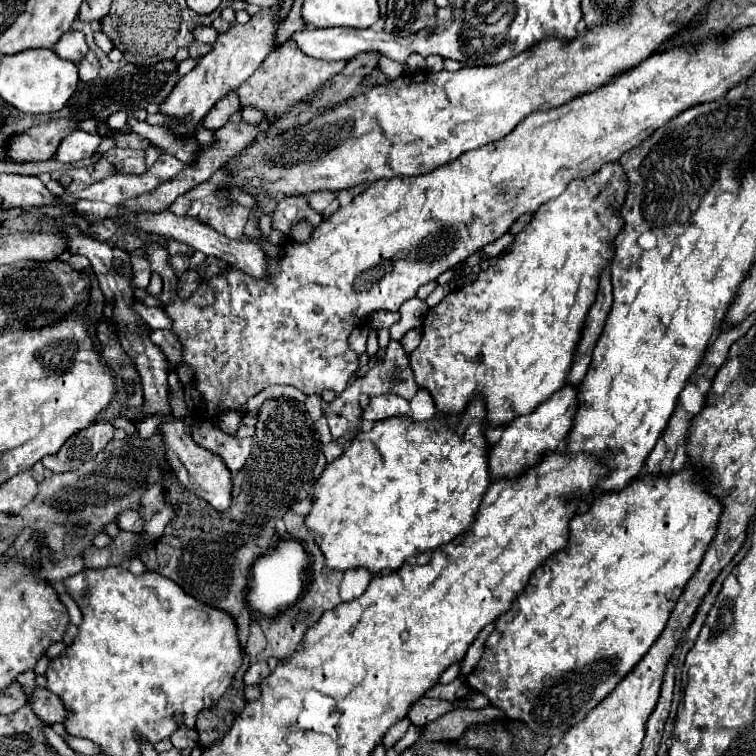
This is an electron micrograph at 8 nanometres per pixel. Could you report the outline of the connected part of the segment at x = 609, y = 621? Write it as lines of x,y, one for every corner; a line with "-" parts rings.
684,468
682,472
672,474
672,476
660,476
660,478
640,476
638,480
632,480
622,492
598,496
584,514
576,514
570,520
570,536
568,536
566,548
562,548
556,554
552,554
550,558
546,558
546,562
532,572
524,592
520,596
516,596
516,600
512,602
512,608
506,614
496,618
496,622
494,622
496,628
484,642
484,652
480,656
480,662
466,678
468,686
474,692
484,694
490,700
490,706
502,710
512,720
524,722
536,734
544,734
550,738
562,736
568,732
568,728
572,728
574,724
584,720
584,716
594,706
598,706
616,688
616,684
644,658
644,654
650,650
650,646
662,634
662,630
670,618
670,612
672,612
680,592
684,590
684,584
692,578
692,572
696,572
696,568
700,566
700,560
702,560
712,536
716,534
716,522
720,518
720,502
714,496
706,496
706,494
708,494
708,490
700,484
698,472
694,468

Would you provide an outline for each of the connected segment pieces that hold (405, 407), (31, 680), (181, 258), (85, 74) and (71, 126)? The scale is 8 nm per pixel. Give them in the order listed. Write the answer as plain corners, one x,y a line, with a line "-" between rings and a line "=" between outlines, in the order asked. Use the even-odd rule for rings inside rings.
384,394
384,396
376,396
370,400
368,408
362,412
362,418
368,422
378,422
378,420
386,420
392,416
412,416
410,412
410,404
408,400
396,396
396,394
=
28,670
17,677
18,683
21,685
26,695
31,696
36,686
36,673
33,670
=
176,254
176,256
168,258
168,264
170,264
170,268
174,268
176,272
182,274
188,270
188,260
190,260
188,254
=
92,50
78,62
78,70
80,70
80,80
94,80
98,76
100,64
=
52,120
52,124
38,124
20,136
12,136
8,144
8,158
12,162
50,160
60,142
78,128
78,120

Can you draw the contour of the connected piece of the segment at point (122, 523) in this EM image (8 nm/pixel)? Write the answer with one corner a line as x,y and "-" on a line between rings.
136,510
120,512
120,516
116,518
116,524
120,530
126,530
126,532
142,532
142,520
140,516
136,516

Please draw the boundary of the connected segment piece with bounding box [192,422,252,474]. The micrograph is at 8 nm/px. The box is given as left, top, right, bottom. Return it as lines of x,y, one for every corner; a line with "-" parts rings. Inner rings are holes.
202,422
192,428
192,438
202,448
218,454
226,468
236,474
250,456
252,438
236,438
218,430
212,422

